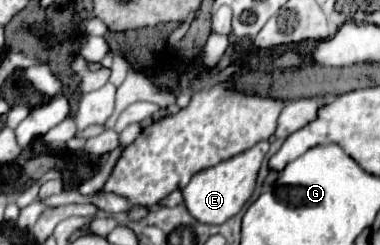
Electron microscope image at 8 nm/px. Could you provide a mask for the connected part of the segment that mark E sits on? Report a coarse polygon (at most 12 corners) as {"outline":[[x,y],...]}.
{"outline":[[259,141],[183,189],[199,223],[221,225],[253,195],[269,141]]}

